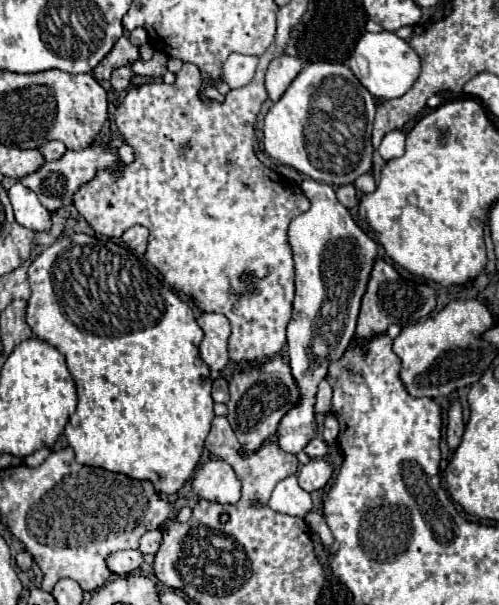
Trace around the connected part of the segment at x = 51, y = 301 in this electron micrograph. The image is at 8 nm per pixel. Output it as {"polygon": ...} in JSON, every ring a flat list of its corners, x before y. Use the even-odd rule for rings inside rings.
{"polygon":[[84,234,84,246,76,244,70,236,62,236,58,238,58,242,54,242,52,246,48,246,30,266,28,270,28,282,32,288,32,298,28,300,28,310,26,310,26,322,30,324,32,332,56,346,68,362,68,370,74,376,76,382,76,390,78,390,78,406,70,420,66,424,64,436,70,444,70,448,76,454,76,462,86,464,86,466,98,466,110,472,120,472,126,474,134,480,148,480,154,484,154,488,158,490,158,494,176,494,186,480,192,478,192,474,196,472,196,466,200,462,202,450,204,450,204,440,210,432,212,420,214,420,214,402,210,396,210,388,212,388,212,380,210,380,210,370,208,366,202,362,198,346,204,338,202,328,196,324,196,318,190,310,190,306,186,302,182,302,168,286,164,286,156,274,152,274,126,246,116,244,112,240,98,240,96,236,86,236]]}

